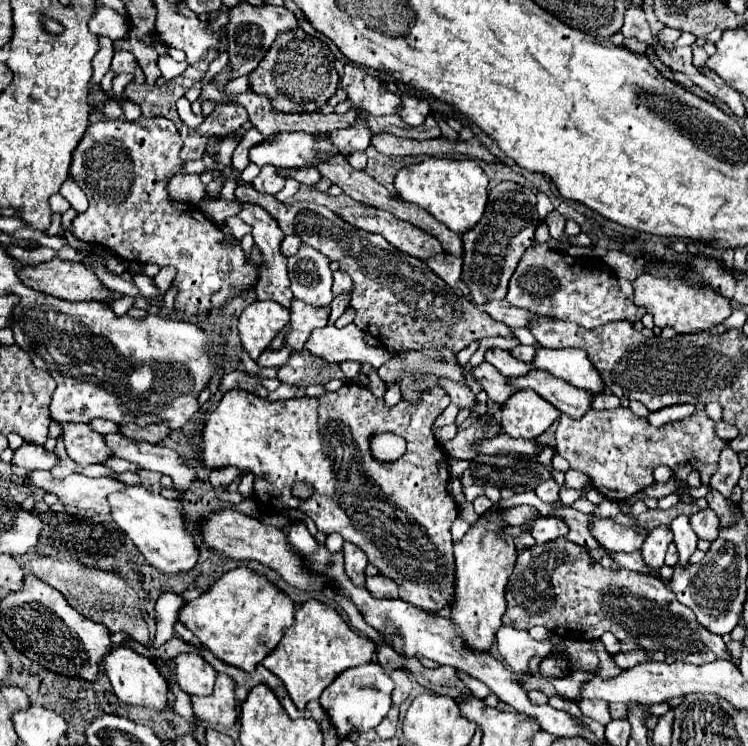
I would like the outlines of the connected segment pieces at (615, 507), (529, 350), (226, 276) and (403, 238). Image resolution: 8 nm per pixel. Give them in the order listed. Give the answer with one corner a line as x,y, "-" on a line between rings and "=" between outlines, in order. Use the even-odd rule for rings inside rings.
604,499
604,501
598,505
596,513
598,513
598,515
604,515
604,517
616,517
616,515
620,515
622,511
620,511
620,505
618,505
618,503
=
522,343
516,345
514,349
510,349
510,355
516,357
516,359
520,359
520,361
524,361
524,363
530,363
532,357
534,357
534,353
536,353
534,347
528,347
528,345
522,345
=
166,117
90,123
88,131
84,133
84,139
74,151
70,167
70,175
80,183
80,187
84,187
90,207
72,221
68,231
76,239
108,249
126,261
174,267
178,271
174,277
174,287
178,287
174,299
174,313
182,317
200,317
232,303
240,293
254,287
260,279
260,265
254,265
242,251
240,241
222,233
222,229
216,227
210,219
206,219
196,205
170,199
170,195
166,193
166,181
172,175
180,173
184,165
178,155
180,147
182,139
178,135
178,129
-
182,253
188,253
190,257
184,259
=
346,207
338,211
338,215
358,229
380,233
388,243
422,261
432,255
444,253
444,247
436,237
414,227
408,221
394,217
390,211
382,211
376,207

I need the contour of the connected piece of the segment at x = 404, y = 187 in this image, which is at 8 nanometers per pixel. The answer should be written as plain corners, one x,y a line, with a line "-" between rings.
430,157
422,163
406,165
396,173
394,187
402,201
426,209
436,221
460,235
480,221
488,203
488,177
474,159
454,161

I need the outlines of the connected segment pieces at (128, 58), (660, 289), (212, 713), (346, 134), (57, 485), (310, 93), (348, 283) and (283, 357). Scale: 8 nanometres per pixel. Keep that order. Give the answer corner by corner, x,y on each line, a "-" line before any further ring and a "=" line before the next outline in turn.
118,49
118,51
114,53
110,71
114,73
114,77
118,77
118,75
122,75
122,73
135,71
136,67
139,69
139,83
145,83
145,75
141,67
136,63
134,55
128,53
128,51
120,51
120,49
=
648,271
638,275
632,281
634,287
634,303
638,307
644,307
652,317
656,327
672,327
678,333
698,333
706,331
718,323
722,323
730,313
730,301
724,299
720,293
716,293
706,283
692,285
682,279
666,279
666,277
654,277
=
218,675
214,693
208,697
190,697
196,717
210,725
220,727
232,727
238,721
236,711
236,695
234,695
236,683
228,675
=
358,121
354,127
348,129
336,129
330,133
330,141
346,153
356,153
356,151
366,151
370,145
370,129
366,127
364,121
=
32,471
28,481
38,489
54,493
68,507
92,509
98,515
108,515
110,505
106,497
114,491
122,491
122,485
110,477
90,479
82,473
72,473
64,479
56,479
46,475
46,471
=
302,29
286,31
276,37
260,65
248,75
250,87
258,95
266,95
274,109
284,113
314,113
328,103
338,87
338,71
334,67
336,57
330,47
320,39
306,35
=
336,271
336,273
334,273
332,293
334,293
336,297
340,297
340,295
352,297
352,287
354,287
354,283
352,283
352,279
350,279
346,273
342,273
342,271
=
282,345
280,349
266,349
256,359
256,363
262,365
262,367
280,367
280,365
284,365
288,361
288,357
290,357
290,351
288,351
288,347

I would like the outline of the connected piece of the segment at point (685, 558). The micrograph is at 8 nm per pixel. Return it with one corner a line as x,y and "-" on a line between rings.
678,515
672,523
670,523
670,529
674,533
674,543
678,547
678,563
680,565
688,565
690,563
690,555
696,551
696,533
692,531
690,523
688,523
688,517
686,515

